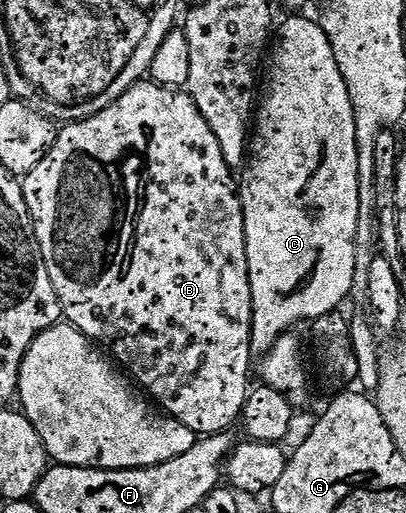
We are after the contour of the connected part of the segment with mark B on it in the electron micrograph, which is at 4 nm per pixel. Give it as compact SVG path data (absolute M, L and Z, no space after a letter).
M144 79L101 112L92 113L83 121L64 124L58 130L51 149L21 181L41 255L45 259L45 267L49 267L49 279L53 279L66 324L81 330L89 340L100 346L111 345L110 356L142 386L146 396L158 402L163 412L185 423L185 427L192 429L196 435L227 433L230 425L240 420L249 392L247 380L251 377L253 356L253 299L249 283L243 199L240 186L231 175L233 169L225 161L221 143L211 130L211 124L201 115L191 94Z

